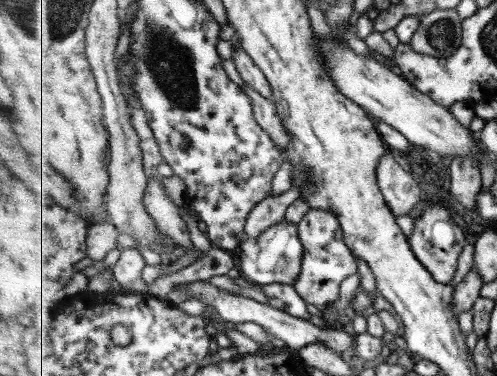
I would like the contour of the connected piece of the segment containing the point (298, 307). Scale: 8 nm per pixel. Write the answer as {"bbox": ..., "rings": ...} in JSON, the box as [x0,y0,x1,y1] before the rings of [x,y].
{"bbox":[264,282,312,321],"rings":[[[274,282],[265,285],[264,294],[267,296],[269,306],[307,321],[312,318],[307,310],[307,302],[301,298],[298,290],[292,284]]]}

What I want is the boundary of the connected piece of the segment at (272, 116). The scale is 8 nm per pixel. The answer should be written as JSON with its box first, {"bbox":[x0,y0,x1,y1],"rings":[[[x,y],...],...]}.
{"bbox":[243,84,290,153],"rings":[[[246,84],[243,89],[253,100],[257,122],[275,139],[276,145],[285,153],[290,145],[290,136],[277,113],[276,105],[269,102],[269,99],[258,93],[251,85]]]}

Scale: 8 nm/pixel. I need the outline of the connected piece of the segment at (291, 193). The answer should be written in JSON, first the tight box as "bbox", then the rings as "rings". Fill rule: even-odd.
{"bbox":[247,188,300,238],"rings":[[[292,188],[279,196],[267,197],[260,202],[247,219],[248,235],[259,238],[262,231],[283,222],[287,209],[300,198],[300,191]]]}

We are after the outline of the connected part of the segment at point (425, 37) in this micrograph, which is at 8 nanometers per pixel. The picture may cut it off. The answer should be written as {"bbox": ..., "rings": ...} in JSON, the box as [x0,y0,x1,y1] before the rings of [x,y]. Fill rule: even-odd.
{"bbox":[410,8,464,58],"rings":[[[444,8],[427,14],[421,18],[419,30],[414,34],[410,45],[415,52],[420,52],[421,54],[442,58],[451,56],[461,46],[463,40],[464,28],[462,27],[462,21],[457,9]]]}

